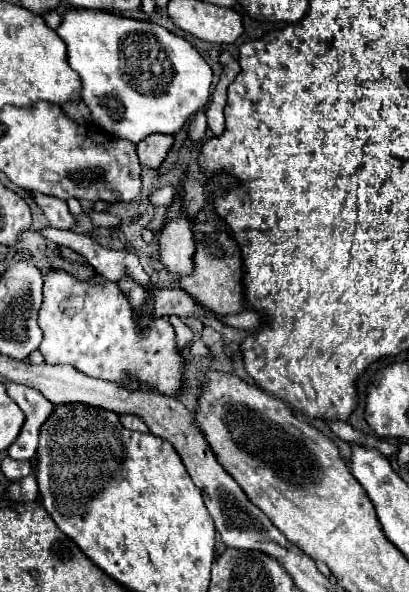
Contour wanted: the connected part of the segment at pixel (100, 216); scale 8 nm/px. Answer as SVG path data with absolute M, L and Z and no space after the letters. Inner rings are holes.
M86 211L90 217L92 217L92 223L94 227L106 227L106 229L114 229L120 225L120 219L110 215L110 213L98 213L98 211Z

